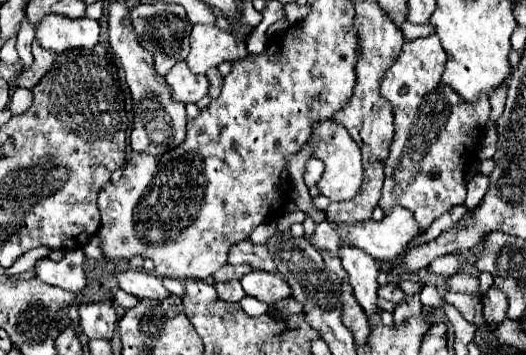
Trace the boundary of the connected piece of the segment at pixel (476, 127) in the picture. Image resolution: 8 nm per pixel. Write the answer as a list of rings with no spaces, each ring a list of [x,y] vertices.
[[[436,34],[408,40],[380,82],[382,96],[392,104],[396,134],[384,166],[386,180],[378,206],[384,214],[390,214],[394,206],[408,208],[422,230],[428,230],[444,212],[464,204],[466,164],[480,142],[490,114],[488,98],[480,98],[472,106],[442,82],[444,64],[446,54]]]

